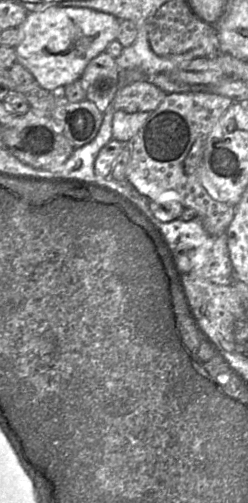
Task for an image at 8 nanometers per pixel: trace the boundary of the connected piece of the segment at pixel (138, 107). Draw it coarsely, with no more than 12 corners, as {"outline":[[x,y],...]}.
{"outline":[[147,80],[122,85],[115,111],[153,112],[167,93]]}

